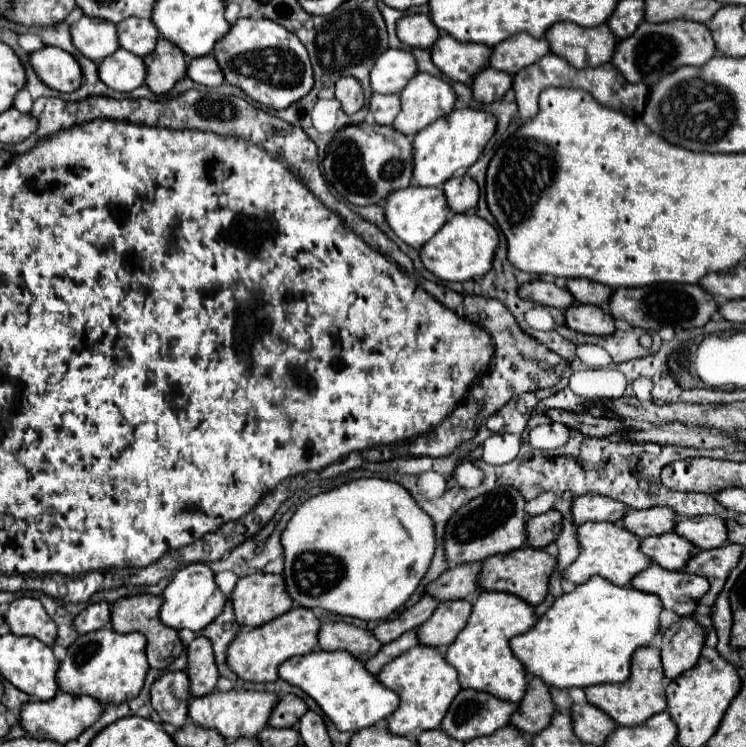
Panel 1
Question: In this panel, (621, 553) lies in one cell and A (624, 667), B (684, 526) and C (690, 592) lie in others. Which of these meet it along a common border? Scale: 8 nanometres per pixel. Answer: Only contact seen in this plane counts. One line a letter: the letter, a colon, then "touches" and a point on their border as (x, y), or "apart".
A: touches (603, 578)
B: apart
C: touches (640, 571)

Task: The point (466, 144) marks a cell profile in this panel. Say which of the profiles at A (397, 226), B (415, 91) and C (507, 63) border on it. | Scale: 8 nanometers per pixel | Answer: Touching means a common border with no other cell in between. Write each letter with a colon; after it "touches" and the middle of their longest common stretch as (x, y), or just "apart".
A: touches (423, 186)
B: touches (434, 121)
C: apart

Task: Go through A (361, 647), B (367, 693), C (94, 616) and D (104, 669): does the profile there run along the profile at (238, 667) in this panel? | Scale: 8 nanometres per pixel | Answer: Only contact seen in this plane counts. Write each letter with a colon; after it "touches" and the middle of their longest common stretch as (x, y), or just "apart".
A: touches (318, 636)
B: touches (291, 657)
C: apart
D: apart

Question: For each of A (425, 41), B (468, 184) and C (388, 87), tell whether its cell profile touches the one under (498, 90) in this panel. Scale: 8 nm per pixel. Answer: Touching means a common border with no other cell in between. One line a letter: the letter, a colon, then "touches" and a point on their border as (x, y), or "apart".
A: apart
B: apart
C: apart

